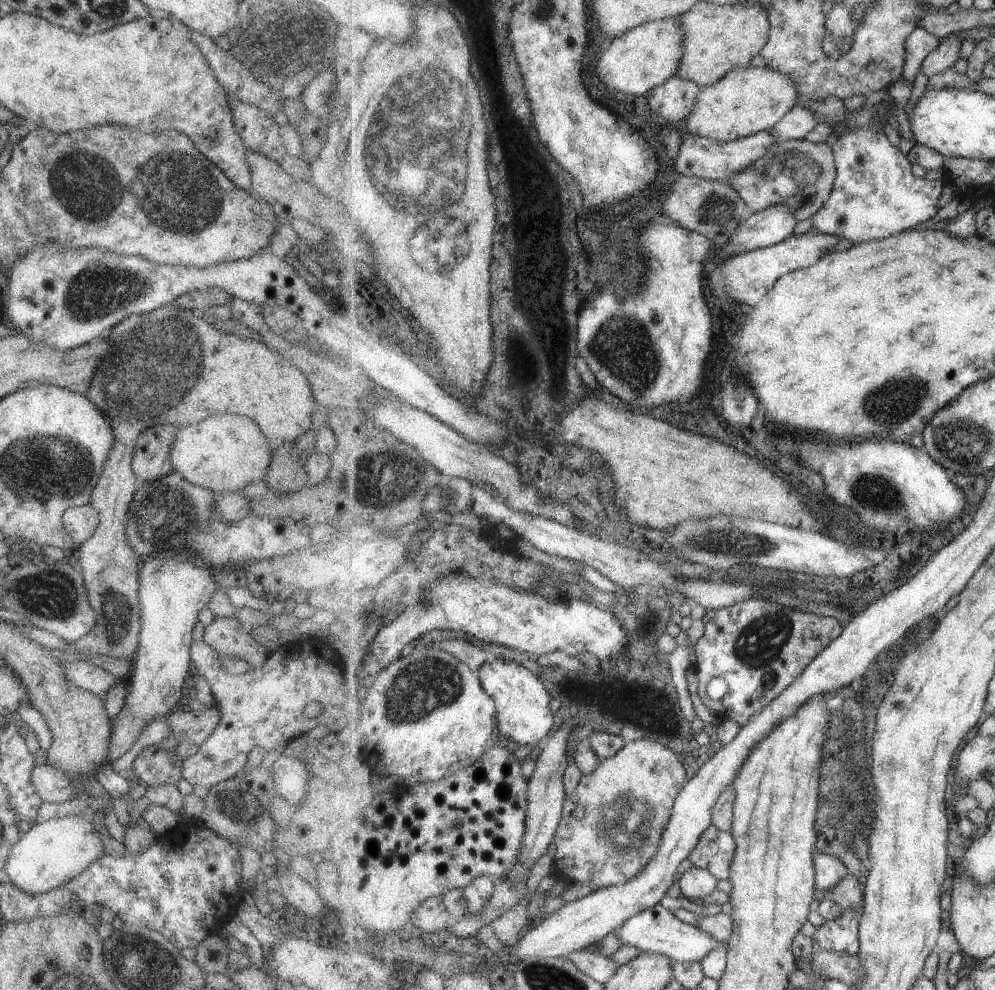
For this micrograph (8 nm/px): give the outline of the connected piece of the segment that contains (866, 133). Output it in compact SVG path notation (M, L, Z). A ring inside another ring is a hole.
M883 126L847 130L832 148L837 178L829 200L811 218L816 230L861 244L909 231L941 209L938 202L943 182L915 176L911 159L891 144Z

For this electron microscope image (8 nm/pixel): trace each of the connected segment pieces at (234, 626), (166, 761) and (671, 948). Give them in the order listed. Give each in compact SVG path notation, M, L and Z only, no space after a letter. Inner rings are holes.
M215 616L204 627L202 642L221 657L245 661L250 669L261 667L269 656L269 651L256 644L233 617Z
M147 746L141 750L132 763L135 776L147 787L160 785L176 785L181 777L182 760L175 752L168 752Z
M661 904L627 920L624 926L621 926L614 934L621 945L635 947L643 953L666 955L673 962L681 963L703 961L715 948L723 944L700 930L696 925L682 922L674 912L663 908Z

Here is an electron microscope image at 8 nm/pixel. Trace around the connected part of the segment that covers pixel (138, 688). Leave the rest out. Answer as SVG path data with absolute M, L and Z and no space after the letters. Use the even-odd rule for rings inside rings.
M173 552L168 554L160 554L160 555L151 555L141 561L141 564L139 566L138 571L138 602L140 605L141 615L140 615L140 632L138 635L138 648L136 649L135 656L133 656L132 663L133 668L131 669L129 680L130 680L130 686L127 686L127 694L126 698L124 699L124 706L123 709L120 711L120 714L117 714L117 717L115 719L111 719L111 726L112 726L112 732L110 733L110 740L108 745L108 760L109 762L119 758L121 755L125 754L127 750L130 749L131 745L136 741L136 739L139 737L140 733L144 729L146 725L149 725L152 720L159 720L159 716L162 716L165 718L167 714L173 711L173 707L176 706L179 696L181 692L185 692L185 686L184 686L184 680L185 676L188 676L188 670L189 670L189 661L190 661L190 647L193 642L193 638L191 638L191 631L193 630L193 627L195 623L198 622L197 620L197 614L202 608L208 607L208 603L210 602L210 599L212 598L212 595L218 590L218 587L216 583L214 582L212 578L212 574L209 570L209 566L205 566L201 564L200 561L195 559L195 556L191 556L191 554L188 554L187 552Z

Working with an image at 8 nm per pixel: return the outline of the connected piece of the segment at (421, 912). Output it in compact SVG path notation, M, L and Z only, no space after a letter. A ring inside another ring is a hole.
M432 897L415 910L410 926L415 926L425 933L438 933L443 928L449 929L447 924L449 914L441 897Z

